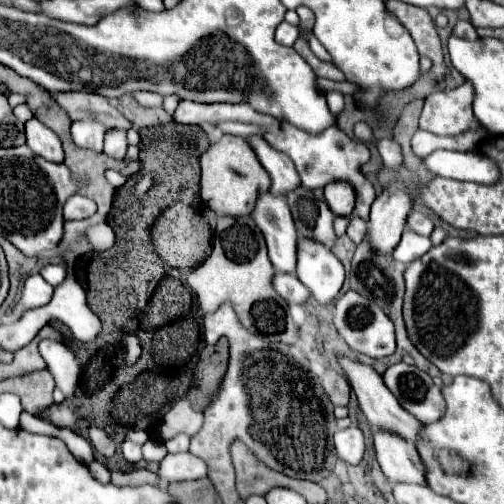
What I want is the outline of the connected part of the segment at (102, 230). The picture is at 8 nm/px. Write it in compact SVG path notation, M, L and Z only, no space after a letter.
M99 223L99 225L91 227L89 233L87 233L87 237L89 237L89 243L93 245L93 251L105 251L105 249L111 249L113 243L115 243L113 229L111 229L107 223Z

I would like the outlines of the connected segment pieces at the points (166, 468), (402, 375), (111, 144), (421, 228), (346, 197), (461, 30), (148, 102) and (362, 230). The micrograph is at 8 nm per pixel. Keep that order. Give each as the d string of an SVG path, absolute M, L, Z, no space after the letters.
M167 453L165 459L159 463L159 477L165 483L201 479L205 475L207 475L205 461L191 453Z
M401 361L385 371L383 381L399 399L401 407L411 411L421 423L429 425L443 417L445 399L429 373Z
M127 129L107 131L103 153L107 153L113 159L123 159L125 153L127 153Z
M413 211L409 215L409 219L407 219L407 227L415 229L415 233L419 233L419 235L431 235L431 231L433 231L435 225L433 225L433 219L429 215Z
M335 181L325 187L325 199L331 211L335 211L337 215L351 215L355 207L355 189L351 187L351 183Z
M457 21L453 33L457 37L463 37L463 39L477 39L477 31L475 31L475 27L469 21Z
M137 91L133 93L135 101L143 107L159 107L163 103L163 97L159 93L149 93L149 91Z
M353 217L349 227L347 227L347 235L355 241L355 243L361 243L363 237L367 235L367 223L361 219L361 217Z

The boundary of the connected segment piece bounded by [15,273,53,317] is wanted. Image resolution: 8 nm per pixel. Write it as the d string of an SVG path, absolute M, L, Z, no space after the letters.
M29 275L25 279L25 287L23 287L23 295L21 295L21 301L17 303L15 307L15 315L23 315L25 311L29 309L35 309L35 307L41 307L41 305L47 305L51 301L51 295L53 295L53 287L39 275Z

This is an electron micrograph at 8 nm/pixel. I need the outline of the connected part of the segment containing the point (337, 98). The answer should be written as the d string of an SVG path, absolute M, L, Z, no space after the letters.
M329 91L327 93L327 103L329 103L329 109L337 115L343 111L343 93L341 91Z

